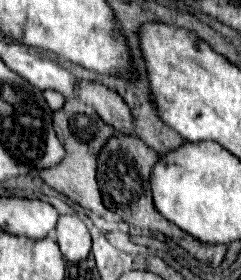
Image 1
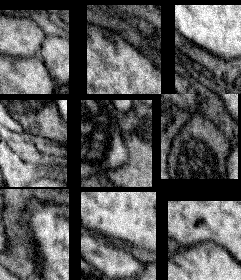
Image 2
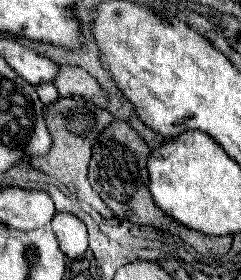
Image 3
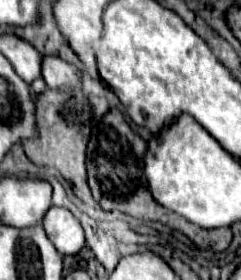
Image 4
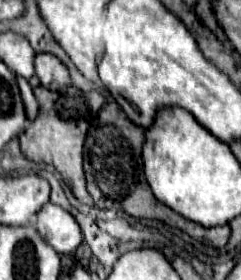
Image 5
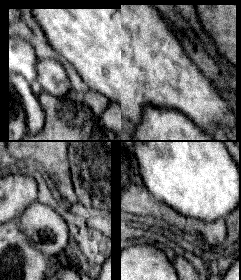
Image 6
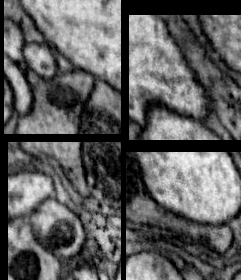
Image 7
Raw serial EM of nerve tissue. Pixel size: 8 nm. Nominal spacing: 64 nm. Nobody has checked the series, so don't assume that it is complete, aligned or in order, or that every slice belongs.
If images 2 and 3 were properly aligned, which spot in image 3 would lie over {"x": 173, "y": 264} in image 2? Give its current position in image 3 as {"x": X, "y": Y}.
{"x": 166, "y": 157}

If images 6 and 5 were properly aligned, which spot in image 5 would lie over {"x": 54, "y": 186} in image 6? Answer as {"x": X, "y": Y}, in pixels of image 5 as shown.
{"x": 64, "y": 184}

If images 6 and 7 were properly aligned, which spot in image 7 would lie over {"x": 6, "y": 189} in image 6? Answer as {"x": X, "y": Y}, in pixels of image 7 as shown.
{"x": 23, "y": 189}

